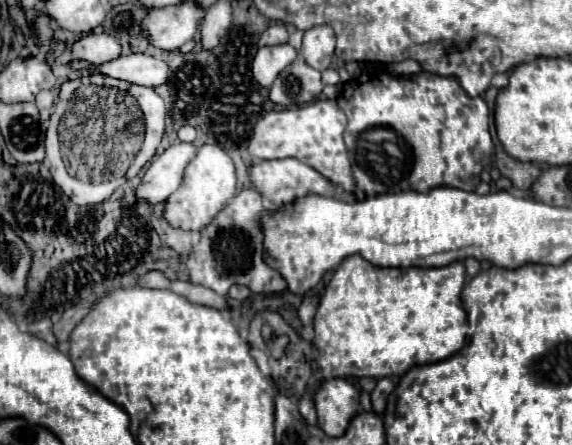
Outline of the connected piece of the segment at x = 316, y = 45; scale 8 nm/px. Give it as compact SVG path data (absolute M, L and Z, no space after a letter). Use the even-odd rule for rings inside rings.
M317 25L305 31L301 53L313 69L325 71L331 65L333 51L335 51L335 33L329 25Z

